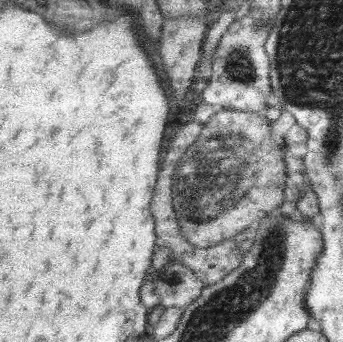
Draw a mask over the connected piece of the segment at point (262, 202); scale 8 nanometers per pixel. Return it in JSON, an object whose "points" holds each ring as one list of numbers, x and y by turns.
{"points":[[217,109,205,125,200,139,191,145,180,161,174,177,175,210,183,227,184,237,198,247,214,247,234,239,256,221,263,222,287,201,289,169,283,145,274,139,272,122,261,113,237,109]]}

